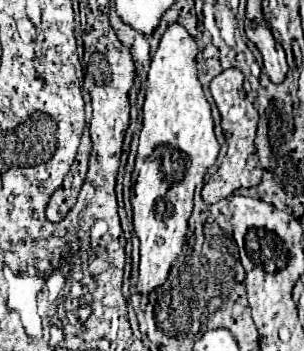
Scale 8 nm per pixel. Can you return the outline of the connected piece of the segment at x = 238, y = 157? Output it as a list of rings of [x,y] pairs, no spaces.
[[[226,69],[220,75],[216,75],[210,83],[212,97],[216,101],[218,109],[220,109],[220,115],[222,115],[222,129],[224,129],[224,135],[226,135],[228,153],[226,153],[220,169],[206,181],[206,185],[202,189],[202,199],[206,203],[218,203],[218,201],[226,199],[228,195],[232,195],[240,187],[254,187],[254,185],[260,183],[260,177],[262,177],[260,161],[254,159],[254,153],[256,153],[254,137],[256,137],[258,111],[252,105],[252,101],[248,99],[242,81],[244,81],[242,71]]]

